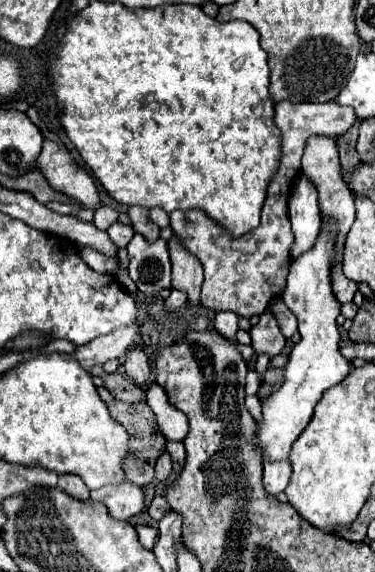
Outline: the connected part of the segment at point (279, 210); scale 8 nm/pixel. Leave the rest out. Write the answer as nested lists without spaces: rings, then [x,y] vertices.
[[[336,101],[328,103],[276,103],[274,105],[274,123],[282,133],[282,157],[278,171],[268,183],[266,203],[262,207],[260,225],[242,235],[232,237],[220,223],[208,217],[200,209],[174,211],[170,213],[170,227],[182,239],[186,249],[194,253],[204,267],[204,283],[200,293],[200,303],[214,311],[234,311],[240,317],[250,319],[252,315],[262,315],[268,303],[282,293],[286,285],[286,275],[290,269],[290,245],[294,235],[288,221],[288,195],[294,179],[300,175],[300,159],[306,147],[306,141],[312,135],[338,137],[346,133],[356,121],[352,107],[338,105]]]

